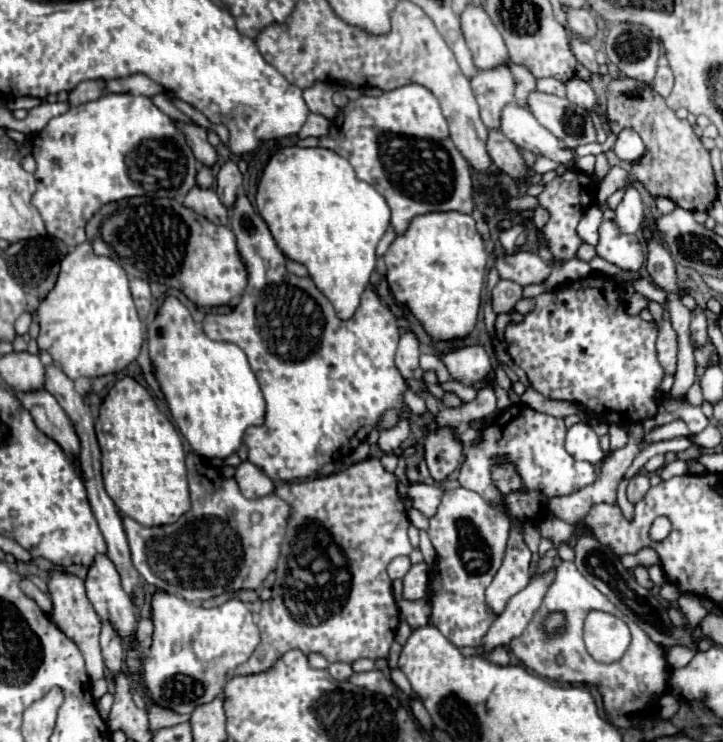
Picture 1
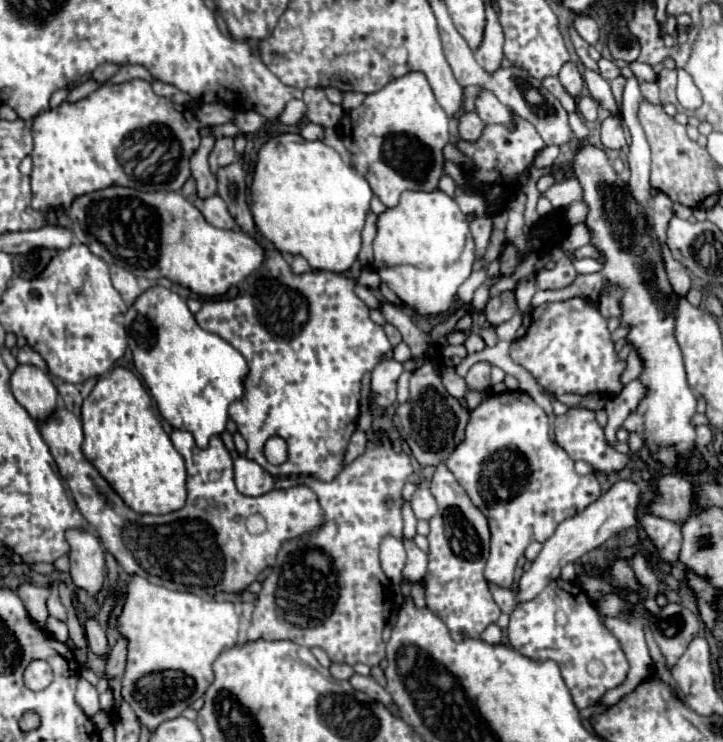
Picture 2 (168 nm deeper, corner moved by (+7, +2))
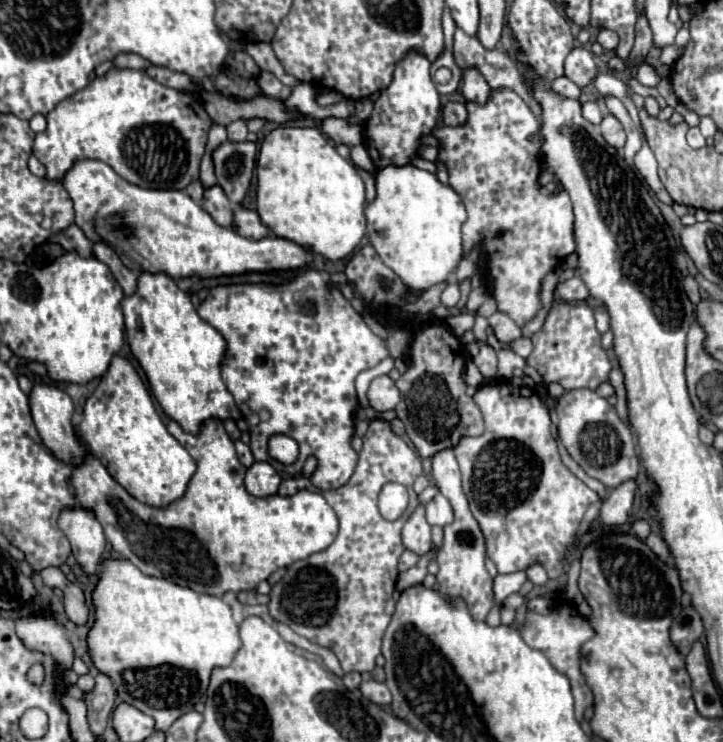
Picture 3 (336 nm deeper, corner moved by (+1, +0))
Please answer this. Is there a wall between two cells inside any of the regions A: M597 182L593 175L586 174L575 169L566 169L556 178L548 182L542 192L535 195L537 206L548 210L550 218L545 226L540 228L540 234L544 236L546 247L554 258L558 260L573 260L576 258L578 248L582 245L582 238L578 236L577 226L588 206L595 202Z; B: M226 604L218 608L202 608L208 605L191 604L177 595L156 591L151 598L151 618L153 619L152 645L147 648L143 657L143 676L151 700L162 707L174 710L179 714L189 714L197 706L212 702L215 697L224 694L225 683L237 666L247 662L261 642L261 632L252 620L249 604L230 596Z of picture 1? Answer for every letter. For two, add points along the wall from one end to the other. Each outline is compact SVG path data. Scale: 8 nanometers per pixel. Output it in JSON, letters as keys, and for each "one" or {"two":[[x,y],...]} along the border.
{"A":"one","B":"one"}

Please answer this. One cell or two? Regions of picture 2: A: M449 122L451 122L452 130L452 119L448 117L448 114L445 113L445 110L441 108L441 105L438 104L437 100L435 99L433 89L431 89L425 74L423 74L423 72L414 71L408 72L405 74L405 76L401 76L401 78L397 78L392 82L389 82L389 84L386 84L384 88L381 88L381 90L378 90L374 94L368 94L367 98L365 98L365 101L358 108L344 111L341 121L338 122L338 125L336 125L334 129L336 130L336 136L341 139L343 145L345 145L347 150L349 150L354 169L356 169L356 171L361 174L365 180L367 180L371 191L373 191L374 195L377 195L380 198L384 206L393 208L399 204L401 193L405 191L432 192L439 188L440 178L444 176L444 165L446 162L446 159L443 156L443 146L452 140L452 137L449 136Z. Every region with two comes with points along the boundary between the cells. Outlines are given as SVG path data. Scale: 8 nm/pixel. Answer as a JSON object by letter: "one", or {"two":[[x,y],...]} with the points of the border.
{"A":"one"}

